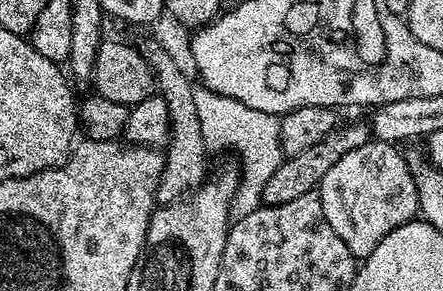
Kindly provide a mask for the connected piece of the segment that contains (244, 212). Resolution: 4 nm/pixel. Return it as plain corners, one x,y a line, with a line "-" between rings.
199,86
193,94
193,102
197,102
197,119
201,121
201,138
205,142
208,153
236,152
243,163
241,179
231,199
232,221
253,214
263,204
265,182
273,178
277,166
284,162
281,146
280,117
265,114
265,110
253,110
253,106
245,106
237,98
229,98
225,94
217,94
213,90

